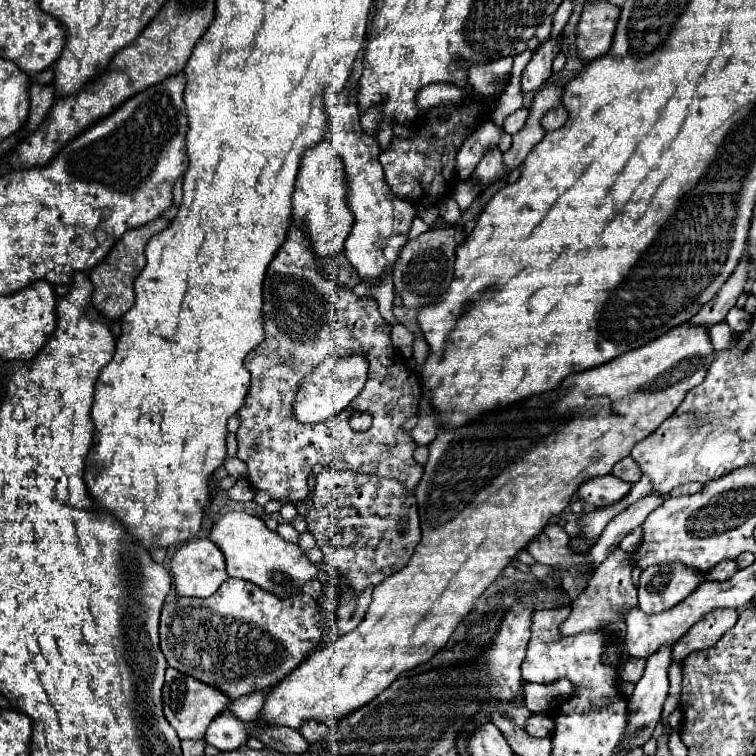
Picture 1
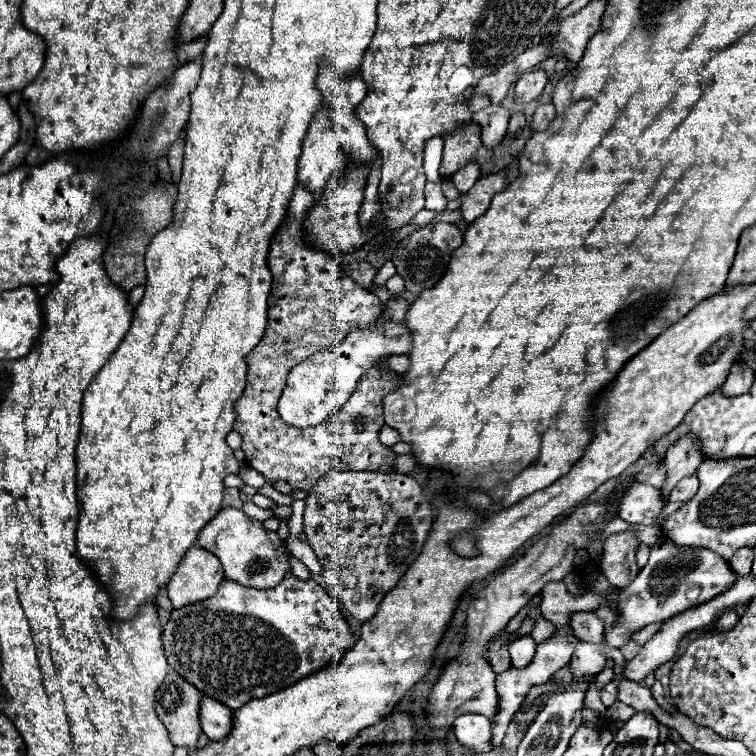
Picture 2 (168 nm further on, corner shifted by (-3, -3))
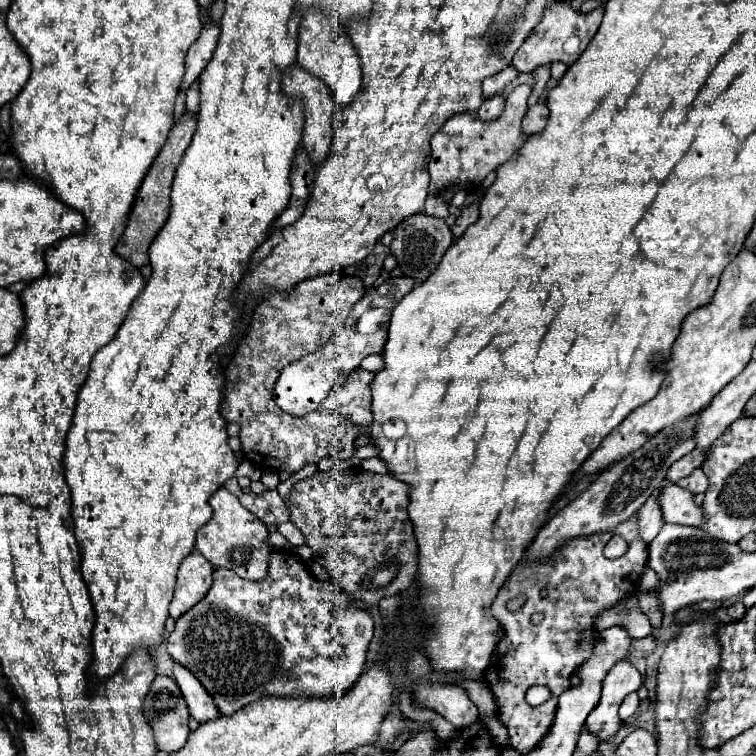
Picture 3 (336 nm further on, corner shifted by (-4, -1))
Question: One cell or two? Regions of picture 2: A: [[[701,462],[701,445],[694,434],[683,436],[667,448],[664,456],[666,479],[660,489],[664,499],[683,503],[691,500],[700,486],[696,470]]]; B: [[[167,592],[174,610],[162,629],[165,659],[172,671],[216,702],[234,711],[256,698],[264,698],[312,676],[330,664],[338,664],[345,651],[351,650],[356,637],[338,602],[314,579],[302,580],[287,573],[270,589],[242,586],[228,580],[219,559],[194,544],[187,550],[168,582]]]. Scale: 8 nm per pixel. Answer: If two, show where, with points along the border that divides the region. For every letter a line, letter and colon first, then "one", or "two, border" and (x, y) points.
A: two, border (695, 475), (691, 474), (683, 477), (670, 490), (668, 499)
B: two, border (225, 578), (218, 584), (214, 594), (174, 609)

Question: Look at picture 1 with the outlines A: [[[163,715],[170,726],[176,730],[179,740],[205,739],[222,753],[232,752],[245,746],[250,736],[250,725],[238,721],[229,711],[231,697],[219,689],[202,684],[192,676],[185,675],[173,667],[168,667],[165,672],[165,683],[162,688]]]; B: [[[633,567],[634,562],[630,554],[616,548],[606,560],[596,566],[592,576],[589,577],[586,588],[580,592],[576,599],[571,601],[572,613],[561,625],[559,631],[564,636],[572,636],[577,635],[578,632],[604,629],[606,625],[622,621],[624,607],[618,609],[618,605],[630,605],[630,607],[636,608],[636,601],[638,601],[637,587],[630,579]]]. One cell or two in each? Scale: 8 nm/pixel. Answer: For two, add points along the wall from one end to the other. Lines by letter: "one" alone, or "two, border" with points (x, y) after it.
A: two, border (228, 708), (226, 707), (222, 710), (207, 725), (203, 738)
B: one

